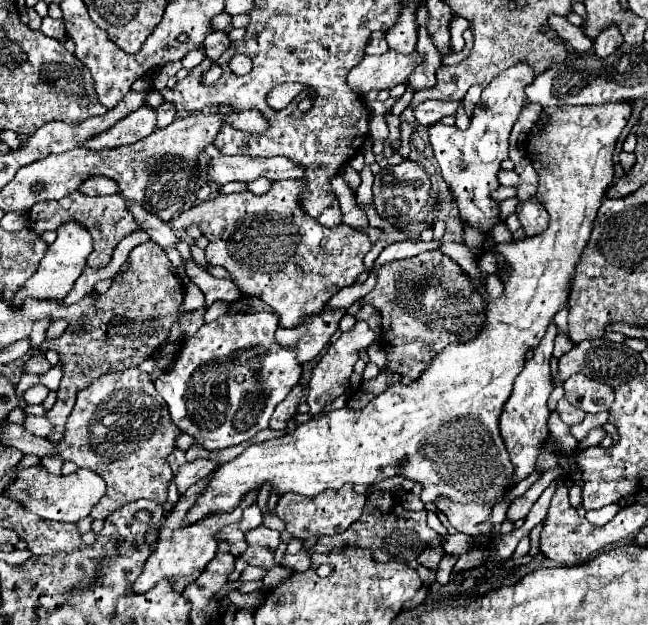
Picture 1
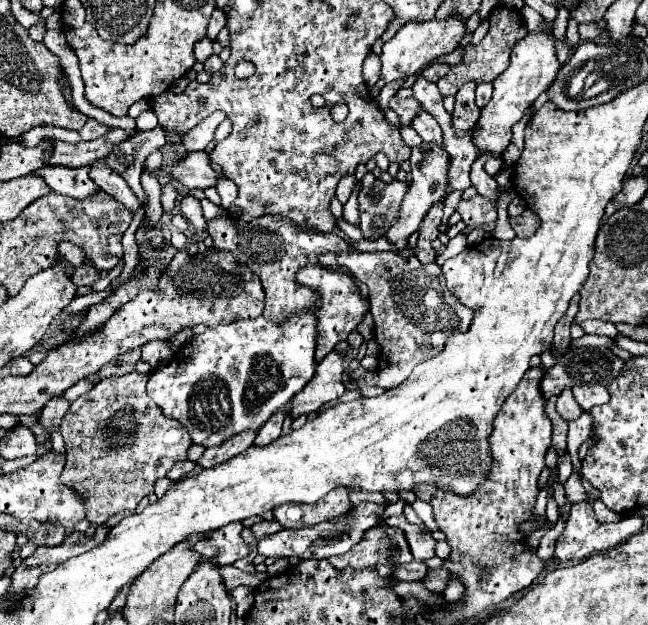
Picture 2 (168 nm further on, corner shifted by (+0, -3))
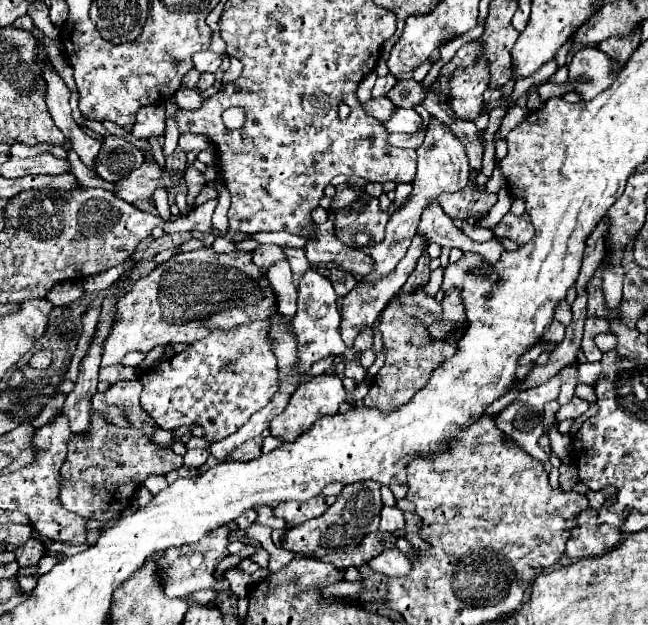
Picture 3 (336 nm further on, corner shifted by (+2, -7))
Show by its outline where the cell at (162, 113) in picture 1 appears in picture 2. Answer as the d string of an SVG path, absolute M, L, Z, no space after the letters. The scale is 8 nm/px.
M156 127L152 131L144 131L136 137L130 137L122 143L118 143L118 147L114 149L114 153L110 153L106 157L106 163L112 167L112 171L116 171L118 175L124 177L124 181L130 185L130 189L138 195L138 199L142 199L142 205L146 205L146 193L140 185L140 173L142 173L142 165L146 161L146 157L160 149L166 143L166 133L162 127Z

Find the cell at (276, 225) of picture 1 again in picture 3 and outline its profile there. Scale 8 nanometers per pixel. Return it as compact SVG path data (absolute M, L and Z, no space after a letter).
M260 245L258 249L252 251L252 261L264 275L280 259L286 259L286 253L284 253L284 247L278 247L278 245Z

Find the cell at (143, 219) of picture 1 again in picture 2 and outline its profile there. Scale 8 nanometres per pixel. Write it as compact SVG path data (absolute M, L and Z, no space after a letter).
M98 159L90 165L90 179L108 195L112 195L114 199L118 199L122 205L126 205L128 209L136 211L142 203L138 201L138 197L132 193L132 189L126 185L126 181L114 173L110 167L106 167L106 161Z

